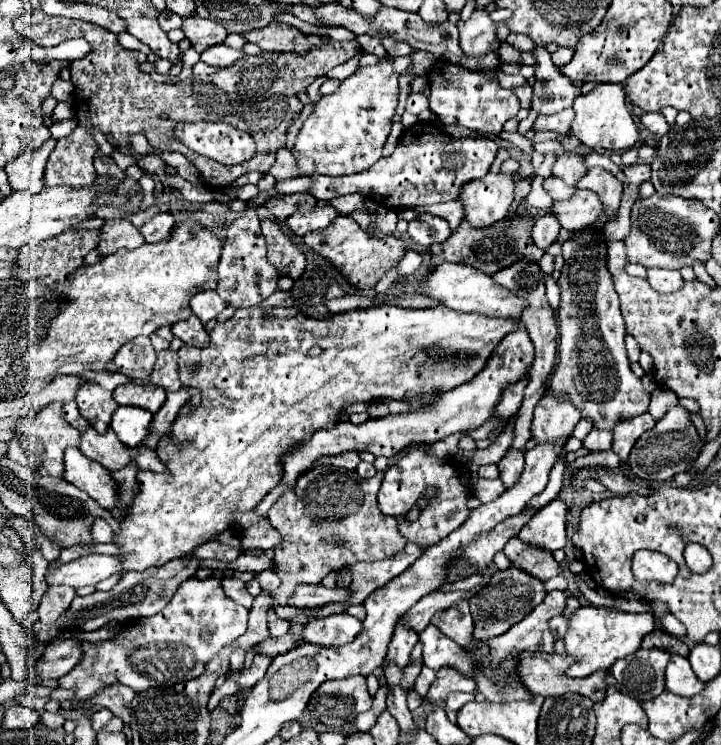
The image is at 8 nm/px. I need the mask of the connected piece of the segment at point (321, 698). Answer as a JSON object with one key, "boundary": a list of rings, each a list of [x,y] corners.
{"boundary":[[[346,677],[324,681],[308,701],[308,713],[322,725],[344,727],[356,715],[372,707],[372,697],[366,689],[366,677]]]}

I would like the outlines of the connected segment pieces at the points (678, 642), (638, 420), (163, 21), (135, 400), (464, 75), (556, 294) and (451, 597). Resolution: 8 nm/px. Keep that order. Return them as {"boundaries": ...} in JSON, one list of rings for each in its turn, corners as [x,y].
{"boundaries":[[[[656,629],[656,631],[652,631],[652,633],[648,633],[644,637],[642,649],[652,649],[652,647],[664,649],[664,651],[668,651],[672,655],[676,653],[676,655],[682,655],[682,657],[688,657],[688,653],[690,653],[690,647],[686,645],[686,641],[682,641],[682,639],[678,639],[678,637],[670,635],[670,633],[666,633],[662,629]]],[[[644,413],[640,417],[632,417],[628,421],[620,421],[620,425],[616,425],[614,433],[614,441],[612,441],[612,451],[620,457],[620,463],[624,465],[628,461],[630,449],[634,447],[634,443],[638,441],[638,437],[652,429],[656,425],[654,417],[650,413]]],[[[167,9],[162,11],[158,17],[159,25],[166,33],[173,29],[178,29],[182,25],[182,18],[179,15],[168,11]]],[[[146,381],[144,385],[126,383],[114,389],[114,401],[118,401],[118,405],[136,405],[136,407],[148,409],[150,413],[156,413],[162,407],[164,397],[166,397],[166,391],[152,385],[150,381]]],[[[440,63],[438,69],[430,73],[430,81],[430,111],[436,113],[444,125],[462,125],[472,131],[480,131],[482,135],[498,135],[502,125],[516,117],[520,109],[518,97],[510,89],[502,89],[498,81],[488,81],[484,71],[468,71],[460,65]]],[[[546,275],[546,297],[548,297],[548,303],[554,309],[558,309],[558,303],[560,303],[560,285],[558,285],[558,281],[552,275]]],[[[434,591],[424,595],[416,605],[412,605],[402,617],[400,623],[416,633],[424,631],[426,625],[430,623],[432,615],[440,609],[446,609],[448,605],[454,605],[456,601],[466,599],[466,591],[452,591],[452,593],[442,593],[442,591]]]]}

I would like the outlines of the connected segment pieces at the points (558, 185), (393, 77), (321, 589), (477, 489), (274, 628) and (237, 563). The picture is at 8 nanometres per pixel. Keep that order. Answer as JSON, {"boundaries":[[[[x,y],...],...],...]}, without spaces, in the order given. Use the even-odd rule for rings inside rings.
{"boundaries":[[[[546,177],[544,183],[542,183],[542,187],[544,187],[546,193],[548,193],[552,199],[556,199],[556,201],[568,199],[568,197],[574,193],[574,189],[568,187],[568,185],[566,185],[562,179],[558,179],[558,177]]],[[[384,55],[376,65],[358,69],[342,81],[336,93],[324,95],[314,113],[304,121],[296,139],[294,157],[304,175],[352,175],[374,165],[382,157],[382,147],[392,129],[392,117],[398,105],[398,73],[392,65],[394,57]],[[354,107],[354,109],[352,109]]],[[[298,585],[292,597],[288,599],[288,605],[290,607],[318,607],[332,601],[342,601],[348,595],[350,595],[348,589],[338,589],[338,587],[328,589],[324,585]]],[[[478,479],[474,485],[474,495],[482,501],[494,501],[496,497],[500,497],[500,493],[504,493],[504,483],[500,479]]],[[[270,609],[270,611],[268,611],[268,627],[270,627],[270,635],[272,635],[272,637],[282,637],[282,635],[288,633],[290,623],[280,621],[280,617],[274,613],[274,609]]],[[[240,553],[238,559],[234,561],[216,561],[216,559],[202,560],[200,568],[218,569],[218,571],[252,571],[252,573],[262,573],[272,567],[272,559],[266,555],[254,555],[254,553]]]]}

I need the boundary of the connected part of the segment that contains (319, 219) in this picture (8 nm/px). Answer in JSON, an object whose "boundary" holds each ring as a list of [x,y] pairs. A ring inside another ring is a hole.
{"boundary":[[[330,205],[324,207],[314,207],[314,209],[298,209],[296,213],[292,213],[286,223],[288,223],[288,231],[292,235],[306,235],[308,231],[316,231],[316,229],[324,229],[328,223],[332,223],[338,217],[338,211]]]}

